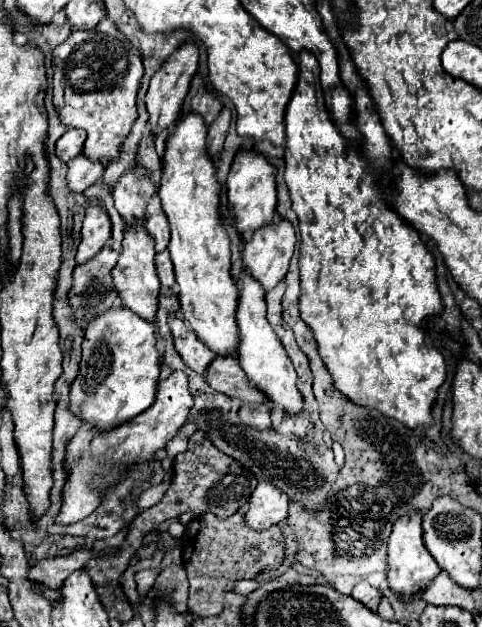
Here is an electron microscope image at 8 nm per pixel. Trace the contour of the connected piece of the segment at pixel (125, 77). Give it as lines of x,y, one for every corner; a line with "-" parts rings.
104,17
92,31
72,31
68,41
52,53
54,107
68,127
82,127
88,133
84,155
104,165
120,159
120,147
136,121
136,93
144,75
138,47

